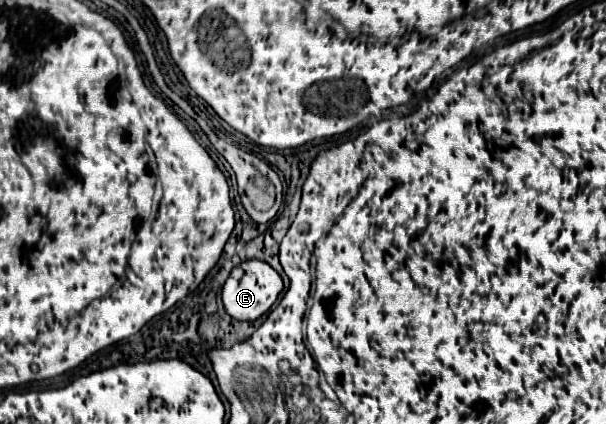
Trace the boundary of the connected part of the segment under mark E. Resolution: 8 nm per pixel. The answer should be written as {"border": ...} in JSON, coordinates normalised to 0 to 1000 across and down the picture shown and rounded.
{"border":[[[404,613],[378,642],[378,651],[368,670],[365,703],[368,703],[371,736],[381,750],[388,750],[388,755],[424,755],[427,745],[434,745],[454,717],[464,684],[467,684],[467,660],[441,618]]]}

